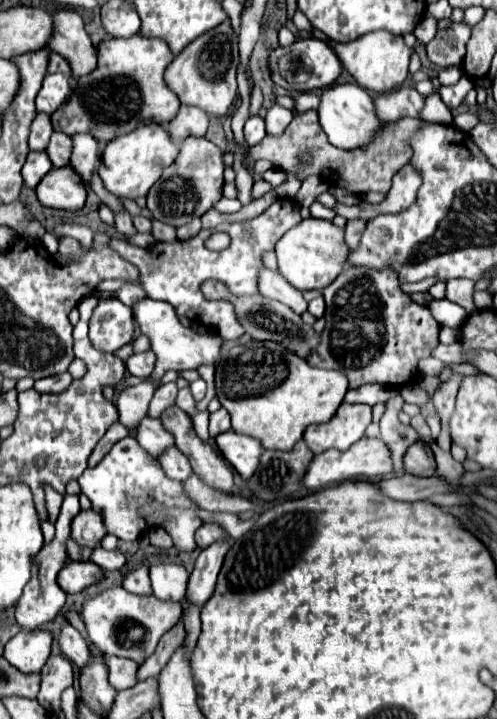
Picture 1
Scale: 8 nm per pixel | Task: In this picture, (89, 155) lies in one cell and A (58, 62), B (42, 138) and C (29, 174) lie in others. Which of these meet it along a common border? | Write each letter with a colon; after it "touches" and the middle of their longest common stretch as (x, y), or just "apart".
A: apart
B: apart
C: apart

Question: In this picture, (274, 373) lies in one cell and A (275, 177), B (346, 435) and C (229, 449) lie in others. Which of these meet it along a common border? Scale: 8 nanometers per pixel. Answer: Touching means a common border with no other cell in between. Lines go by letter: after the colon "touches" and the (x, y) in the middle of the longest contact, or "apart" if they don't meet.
A: apart
B: touches (324, 422)
C: touches (249, 436)

